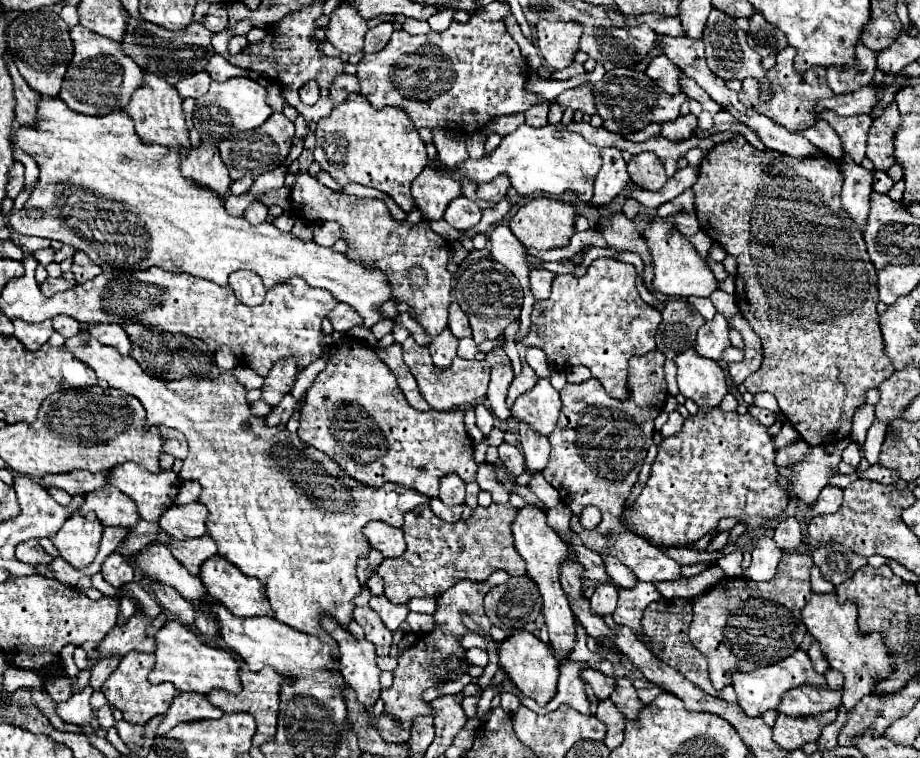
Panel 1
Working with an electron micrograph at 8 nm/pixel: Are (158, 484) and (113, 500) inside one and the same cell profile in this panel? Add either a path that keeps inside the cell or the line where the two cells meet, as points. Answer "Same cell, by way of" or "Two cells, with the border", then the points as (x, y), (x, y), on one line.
Two cells, with the border (106, 485), (117, 487), (117, 490), (123, 491), (130, 499), (133, 499), (134, 503), (137, 503), (137, 510), (139, 510), (141, 519)

